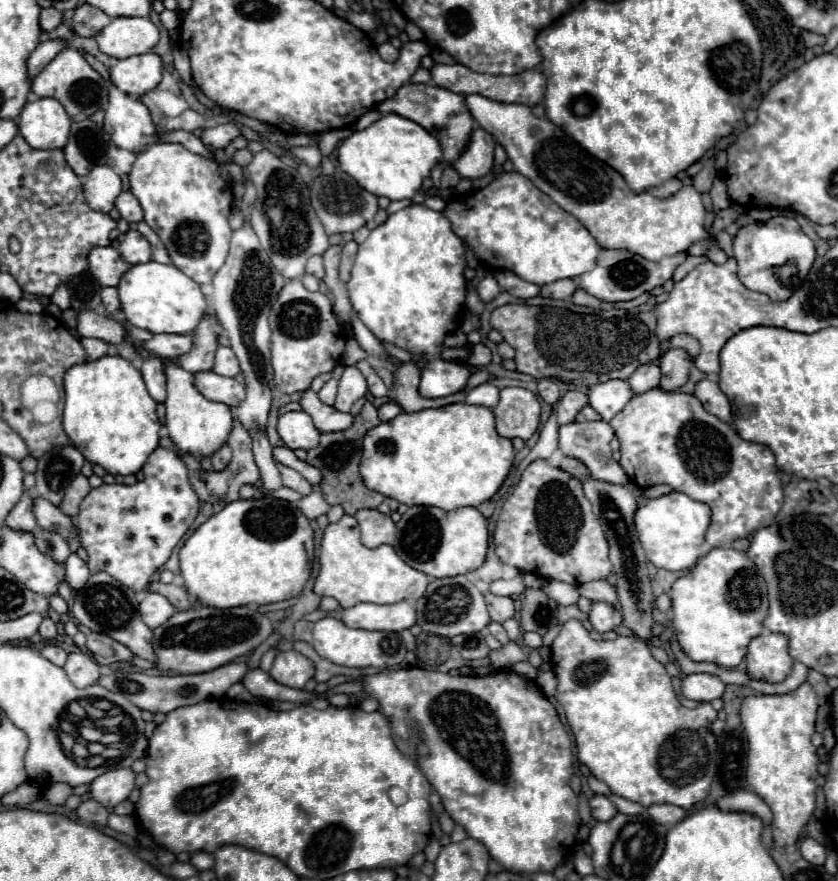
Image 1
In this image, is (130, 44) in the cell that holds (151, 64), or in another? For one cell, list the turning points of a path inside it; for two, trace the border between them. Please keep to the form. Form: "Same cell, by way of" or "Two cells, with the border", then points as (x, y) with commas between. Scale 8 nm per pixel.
Two cells, with the border (115, 59), (127, 59), (127, 57), (134, 57), (137, 55), (144, 55), (145, 53), (152, 52)

